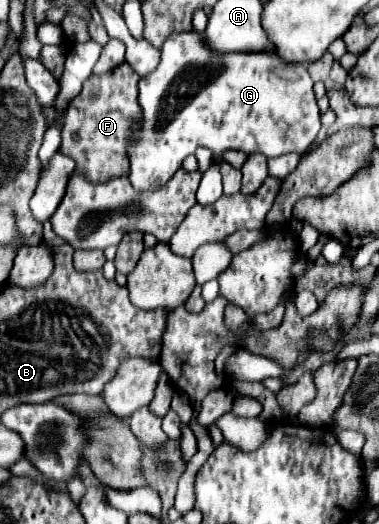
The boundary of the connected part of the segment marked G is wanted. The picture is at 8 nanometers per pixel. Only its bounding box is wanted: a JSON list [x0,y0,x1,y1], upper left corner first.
[128,31,320,193]

